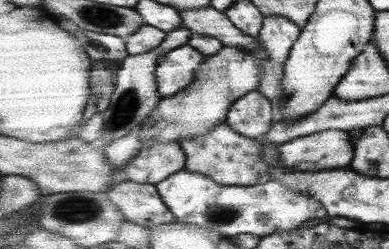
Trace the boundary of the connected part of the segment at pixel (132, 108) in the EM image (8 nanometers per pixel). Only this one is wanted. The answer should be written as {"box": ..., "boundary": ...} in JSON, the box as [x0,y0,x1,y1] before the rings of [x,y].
{"box":[97,27,191,149],"boundary":[[[179,27],[169,31],[165,36],[164,42],[159,48],[151,52],[145,52],[129,57],[122,61],[118,75],[117,89],[114,93],[110,108],[104,113],[105,116],[105,133],[101,140],[97,141],[97,147],[104,149],[121,137],[129,135],[133,129],[137,129],[146,117],[157,107],[159,100],[162,98],[158,94],[156,65],[158,60],[171,50],[186,45],[189,42],[191,33],[186,27]]]}

